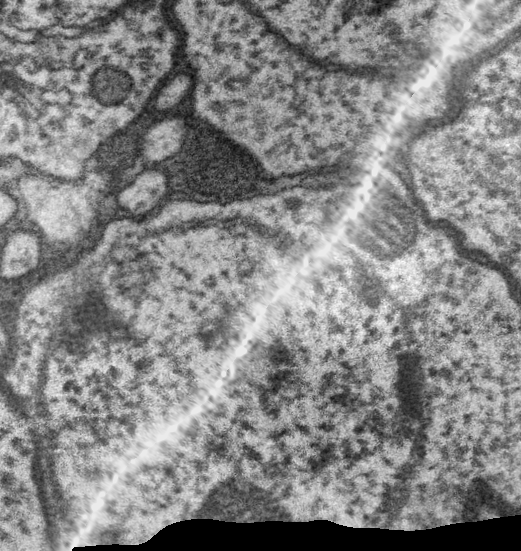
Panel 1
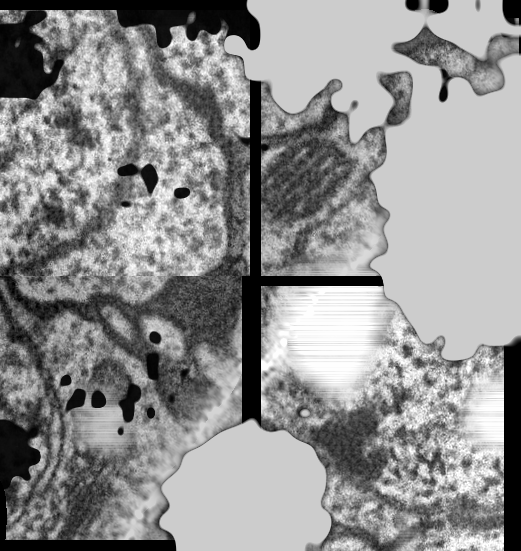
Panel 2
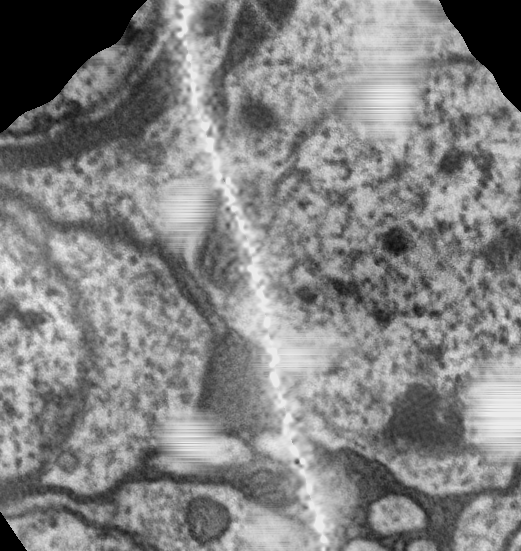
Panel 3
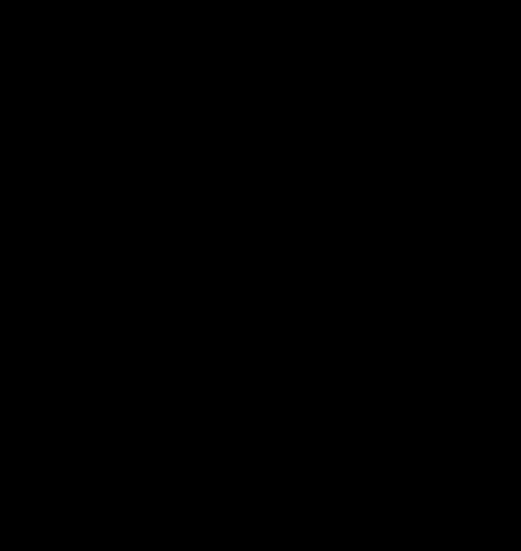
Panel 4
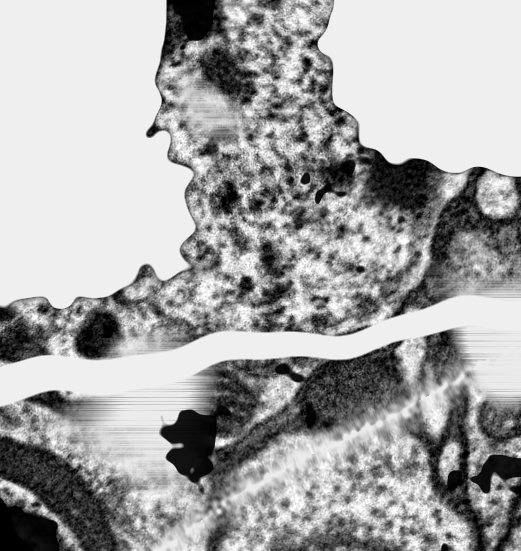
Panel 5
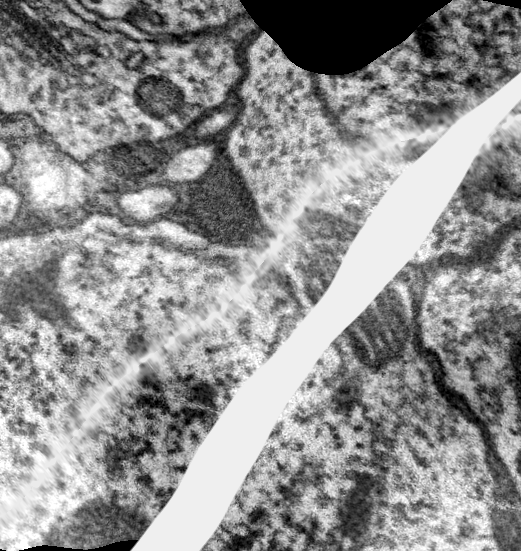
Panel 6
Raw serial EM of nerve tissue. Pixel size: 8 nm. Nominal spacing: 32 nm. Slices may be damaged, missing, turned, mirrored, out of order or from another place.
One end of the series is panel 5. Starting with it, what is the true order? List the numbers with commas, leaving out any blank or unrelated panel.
5, 3, 2, 6, 1

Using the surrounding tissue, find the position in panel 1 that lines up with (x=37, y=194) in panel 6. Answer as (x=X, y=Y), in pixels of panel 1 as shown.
(x=50, y=225)

